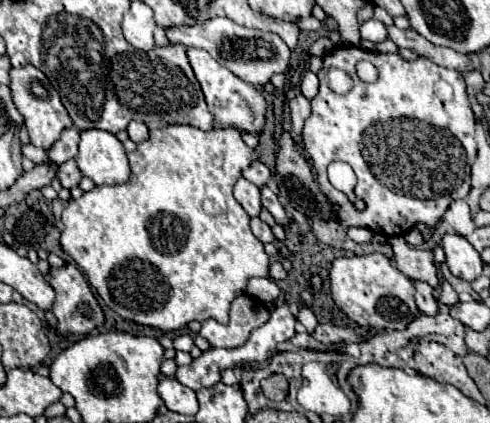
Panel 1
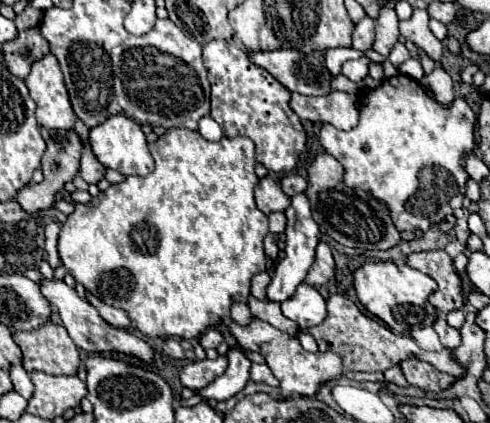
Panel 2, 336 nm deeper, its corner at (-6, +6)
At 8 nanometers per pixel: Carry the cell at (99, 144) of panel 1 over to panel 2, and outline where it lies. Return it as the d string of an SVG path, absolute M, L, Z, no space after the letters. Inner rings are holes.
M123 113L109 117L105 123L93 127L89 133L89 141L91 141L91 149L93 149L95 157L105 167L119 171L125 177L127 175L147 175L147 173L151 173L151 169L155 169L155 163L153 163L153 157L149 153L141 125L131 121L129 117L123 117Z

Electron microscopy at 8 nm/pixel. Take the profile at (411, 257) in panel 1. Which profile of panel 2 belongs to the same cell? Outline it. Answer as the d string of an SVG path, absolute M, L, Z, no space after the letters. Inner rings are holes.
M421 251L421 253L411 253L407 257L407 265L427 273L433 277L439 285L437 293L429 297L431 305L441 311L441 313L451 313L455 309L463 309L465 299L463 299L463 287L461 287L461 277L453 267L451 257L445 251Z

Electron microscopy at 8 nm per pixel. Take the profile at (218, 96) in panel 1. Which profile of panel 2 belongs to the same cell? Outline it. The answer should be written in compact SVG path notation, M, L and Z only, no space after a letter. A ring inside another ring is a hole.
M215 39L203 47L203 63L211 83L211 117L223 127L225 137L249 137L255 143L257 161L273 173L295 169L299 155L305 151L307 135L297 113L289 107L291 93L257 67L247 51L235 41Z

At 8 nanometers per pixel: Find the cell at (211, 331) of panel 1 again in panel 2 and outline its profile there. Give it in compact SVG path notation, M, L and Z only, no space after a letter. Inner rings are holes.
M251 319L251 323L247 327L231 323L229 331L237 339L239 345L243 345L251 351L259 351L265 357L269 369L279 379L279 389L281 389L281 395L285 399L289 399L289 397L313 397L323 383L339 379L343 375L343 361L337 353L321 353L321 351L309 353L299 345L299 341L293 335L283 333L265 321Z

